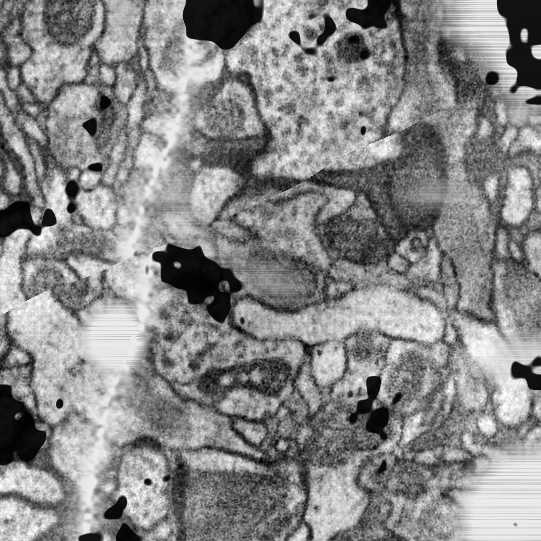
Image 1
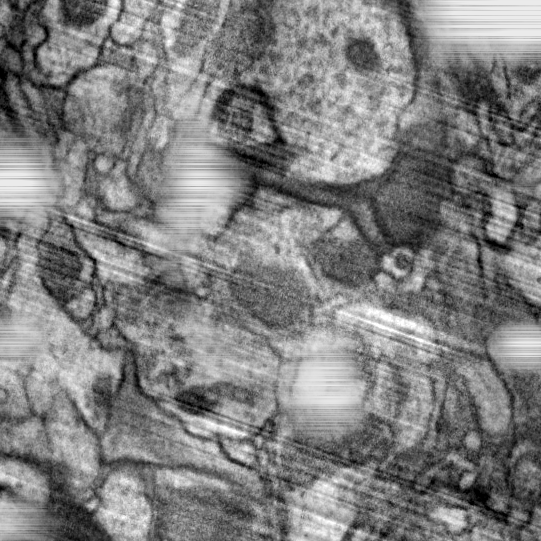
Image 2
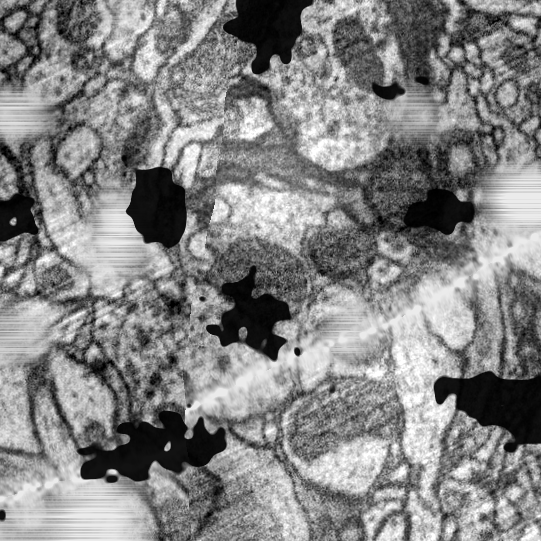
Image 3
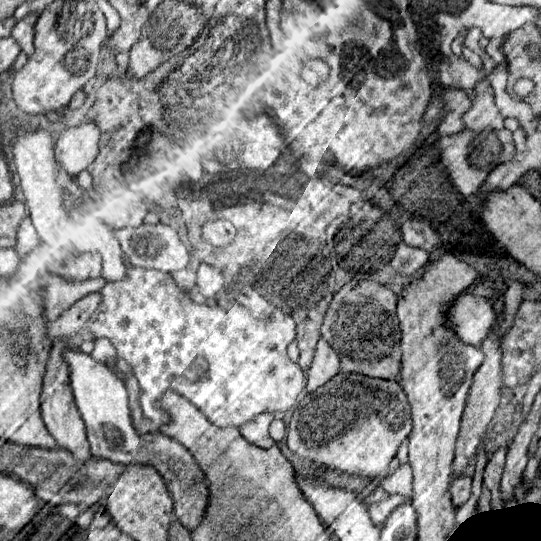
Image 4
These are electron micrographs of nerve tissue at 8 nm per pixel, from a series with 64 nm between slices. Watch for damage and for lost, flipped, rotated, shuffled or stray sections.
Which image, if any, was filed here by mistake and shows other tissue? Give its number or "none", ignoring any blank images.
none

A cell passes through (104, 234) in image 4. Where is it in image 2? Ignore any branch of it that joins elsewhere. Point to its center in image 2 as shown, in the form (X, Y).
(124, 267)

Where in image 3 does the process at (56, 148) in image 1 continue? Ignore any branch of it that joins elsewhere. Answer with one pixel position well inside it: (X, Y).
(115, 112)

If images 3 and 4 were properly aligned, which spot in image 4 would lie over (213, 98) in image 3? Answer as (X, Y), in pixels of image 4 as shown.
(208, 102)

